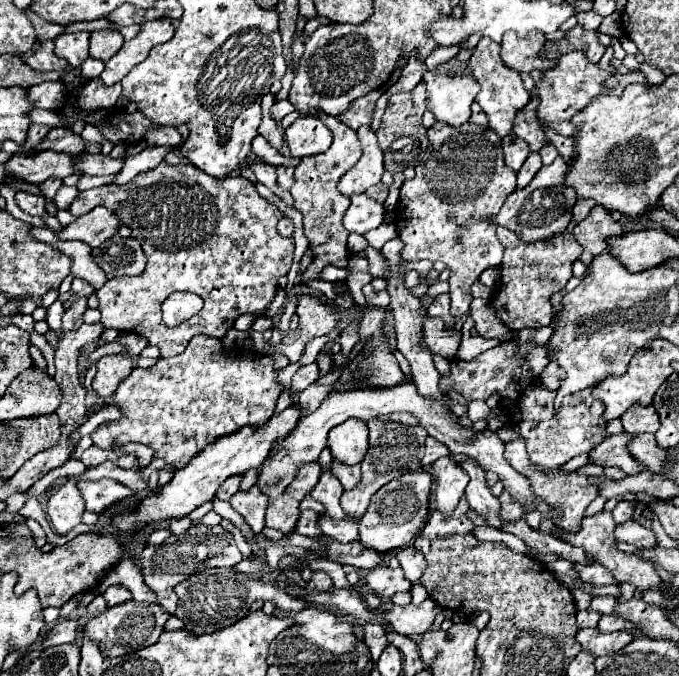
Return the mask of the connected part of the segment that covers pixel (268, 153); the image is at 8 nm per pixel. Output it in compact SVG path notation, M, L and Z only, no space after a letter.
M256 136L251 146L252 156L261 158L262 160L274 165L274 166L287 166L295 168L301 158L285 157L279 153L276 148L272 148L272 144L264 138L264 136Z

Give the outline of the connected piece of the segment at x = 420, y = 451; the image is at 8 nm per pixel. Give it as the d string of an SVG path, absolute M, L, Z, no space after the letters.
M372 420L368 422L370 428L370 448L364 456L364 460L360 462L362 466L362 480L358 484L358 488L352 488L348 492L342 494L342 508L348 516L348 520L360 520L364 516L364 512L370 506L372 496L390 480L406 474L406 472L414 472L414 470L422 470L422 456L424 456L424 442L428 438L426 430L422 426L406 426L406 424L398 424L398 422L378 422Z

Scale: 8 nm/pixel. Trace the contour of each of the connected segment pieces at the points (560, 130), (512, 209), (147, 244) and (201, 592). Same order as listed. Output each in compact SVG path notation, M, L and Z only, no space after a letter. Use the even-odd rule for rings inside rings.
M574 50L570 54L564 54L558 58L556 68L534 70L534 72L530 72L530 76L536 80L536 94L540 98L540 106L536 108L536 116L540 118L542 128L550 128L562 136L574 136L574 124L570 122L570 116L574 116L574 112L578 108L584 108L594 96L600 96L600 94L616 94L618 96L632 82L642 82L644 86L650 86L646 82L646 78L642 78L640 70L626 72L626 74L600 70L598 64L592 64L586 58L586 52L582 52L582 50Z
M558 156L550 166L542 166L526 188L514 190L506 198L500 212L496 216L490 216L490 222L496 226L504 226L512 232L518 232L520 238L526 242L552 240L554 236L564 232L564 228L572 220L572 206L576 204L576 192L562 184L564 174L566 174L566 162L562 156Z
M158 164L158 168L140 172L128 184L108 184L92 190L84 190L70 204L72 216L82 216L82 212L90 212L96 206L104 206L114 212L124 226L132 230L132 238L142 244L146 256L146 268L138 276L116 276L108 280L98 292L102 324L106 328L116 328L120 332L134 332L148 340L148 344L158 346L164 358L180 354L194 334L208 334L222 338L240 314L262 314L270 300L276 294L278 278L288 274L294 256L294 240L278 234L276 224L284 218L284 214L266 198L262 198L254 184L242 176L214 178L192 164ZM188 290L200 294L204 300L204 308L198 316L192 316L184 324L176 328L168 328L162 320L162 302L178 292Z
M212 568L206 572L196 572L176 586L176 594L178 594L176 616L180 620L184 620L188 632L198 632L198 634L214 632L218 628L238 622L240 618L244 618L248 614L250 606L256 600L264 600L264 602L272 600L282 610L294 610L294 612L306 608L304 600L292 598L284 590L270 586L266 582L250 580L248 576L238 576L238 572L234 572L234 568Z

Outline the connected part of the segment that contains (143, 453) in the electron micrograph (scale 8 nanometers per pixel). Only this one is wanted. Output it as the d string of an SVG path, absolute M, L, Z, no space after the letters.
M124 444L124 446L114 446L114 450L116 452L134 452L136 456L138 456L138 462L140 462L140 466L144 468L146 464L150 464L150 460L152 460L152 448L148 448L148 446L144 446L144 444Z

